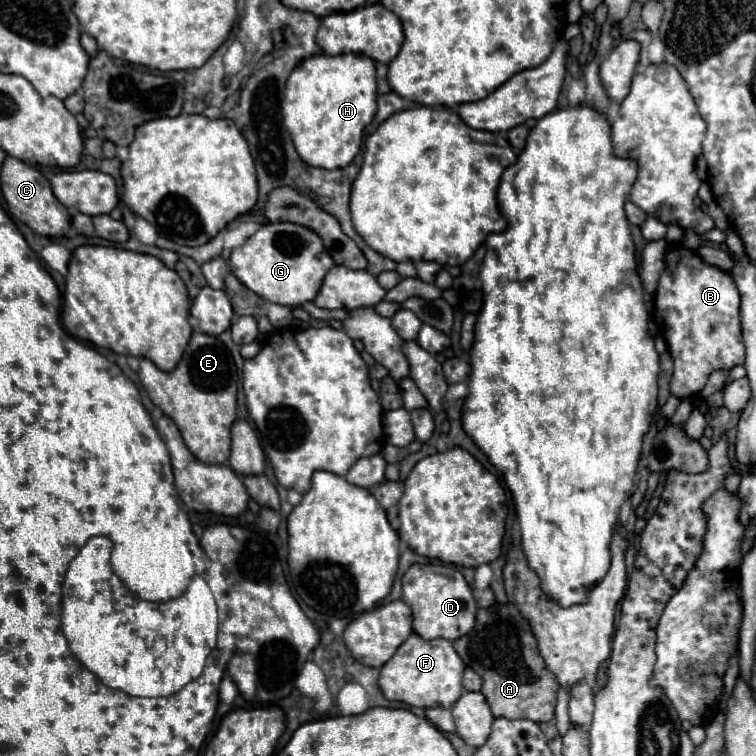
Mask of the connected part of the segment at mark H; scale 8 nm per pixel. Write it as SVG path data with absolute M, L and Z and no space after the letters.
M362 54L310 56L290 74L284 98L282 120L300 158L324 170L346 168L360 152L364 128L378 110L376 64Z

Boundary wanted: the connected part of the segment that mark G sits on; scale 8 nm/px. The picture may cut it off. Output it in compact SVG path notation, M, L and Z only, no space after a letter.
M270 222L250 236L244 246L232 250L230 266L234 276L264 300L296 308L316 298L324 274L336 264L314 230L292 222Z

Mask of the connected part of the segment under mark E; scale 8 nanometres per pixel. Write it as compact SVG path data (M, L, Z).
M194 332L174 372L162 372L150 360L142 358L138 376L154 406L176 422L188 450L198 460L206 464L222 464L228 460L232 442L230 428L236 422L238 374L228 348L218 338Z

